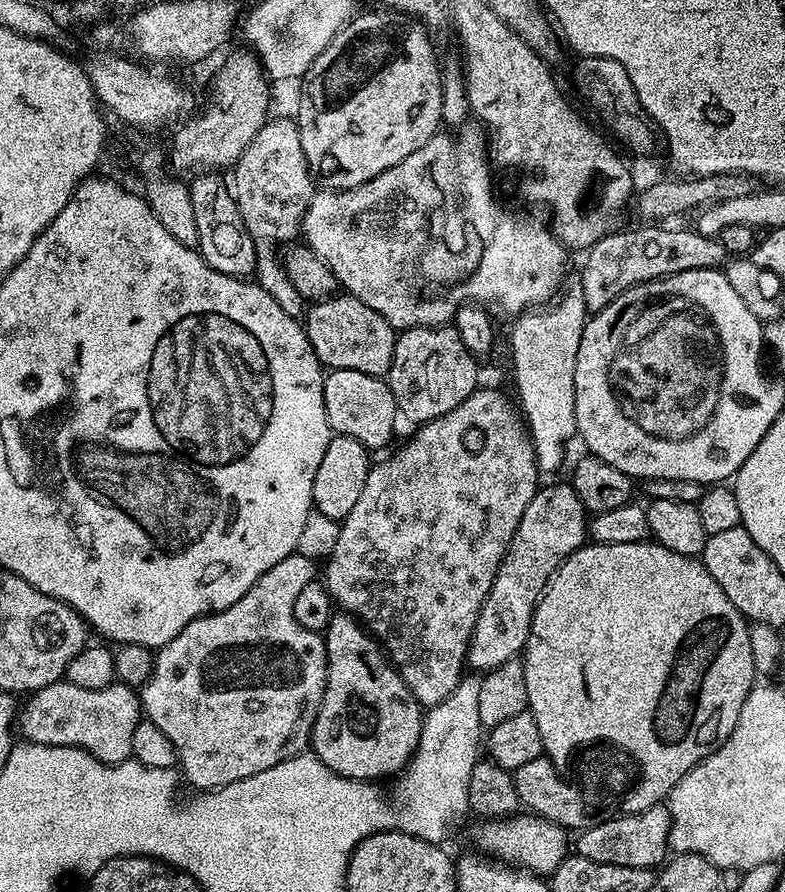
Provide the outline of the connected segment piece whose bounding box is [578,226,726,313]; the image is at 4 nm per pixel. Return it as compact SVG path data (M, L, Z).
M625 227L621 231L611 232L587 249L588 261L580 274L578 287L582 290L582 298L589 313L601 312L606 306L610 306L610 302L614 302L614 298L639 284L686 270L719 269L725 263L726 251L719 239L698 234L691 227L640 227L644 228Z

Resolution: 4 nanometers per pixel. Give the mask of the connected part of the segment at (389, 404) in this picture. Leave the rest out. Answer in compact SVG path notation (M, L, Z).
M331 369L324 378L324 405L335 435L354 438L370 450L386 447L396 432L398 413L387 379L362 374L362 370Z

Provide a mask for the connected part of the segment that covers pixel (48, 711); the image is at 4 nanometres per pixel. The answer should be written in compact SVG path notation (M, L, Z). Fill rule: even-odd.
M67 679L58 680L55 684L31 693L27 697L28 705L21 707L18 712L18 732L30 744L45 744L46 746L70 746L81 748L98 758L104 764L121 764L132 755L134 742L134 726L142 719L142 705L137 689L127 684L113 682L102 690L82 690L82 686L69 684Z

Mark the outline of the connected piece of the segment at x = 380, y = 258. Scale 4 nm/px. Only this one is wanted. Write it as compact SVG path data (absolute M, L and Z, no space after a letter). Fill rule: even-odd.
M461 127L457 131L461 132L457 134L456 140L452 136L444 136L445 134L433 136L430 142L426 142L426 146L402 158L398 166L390 166L382 174L370 178L370 182L362 182L362 186L349 188L346 192L313 191L312 200L304 215L303 239L312 252L318 254L318 258L322 258L326 266L330 266L330 270L336 275L337 285L345 293L357 296L359 300L366 302L370 310L378 310L378 314L382 314L382 318L386 318L386 322L390 322L397 330L447 325L455 317L456 311L469 302L483 304L492 310L497 308L502 315L515 318L537 306L547 305L561 291L560 283L564 280L564 267L567 266L568 256L570 256L569 249L564 247L551 227L544 225L543 228L538 221L531 220L528 216L515 216L496 201L496 196L492 193L491 174L493 173L490 171L490 160L486 155L485 133L479 127L476 127L477 129L468 127Z

